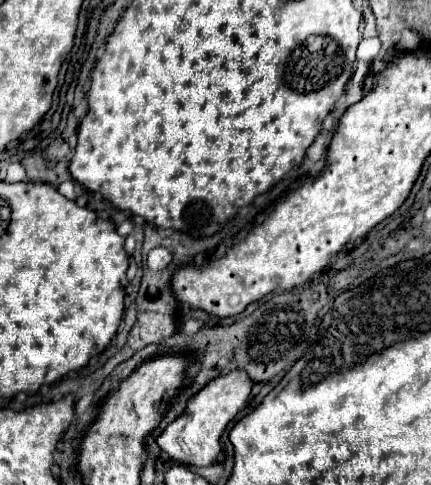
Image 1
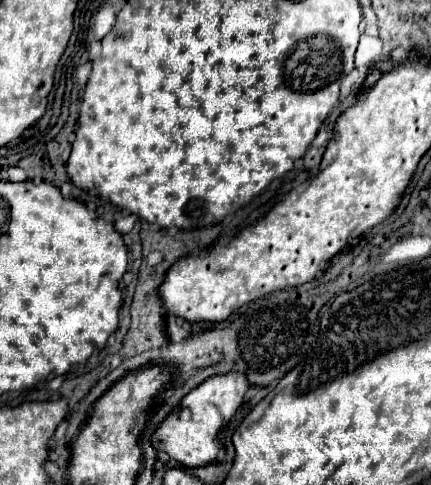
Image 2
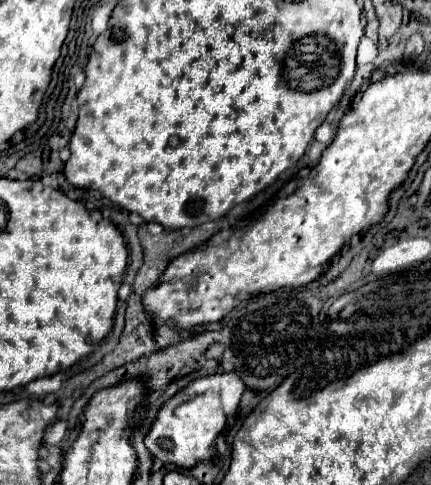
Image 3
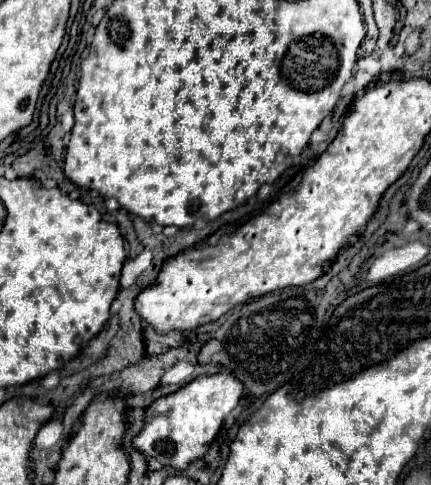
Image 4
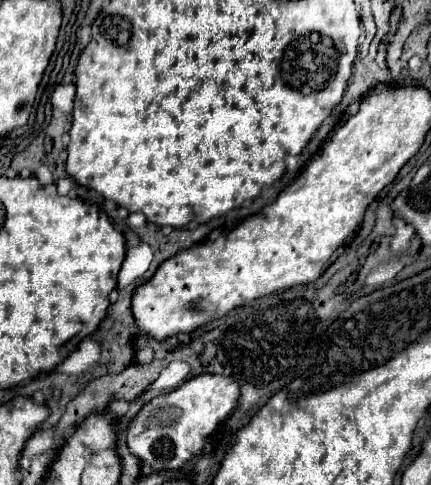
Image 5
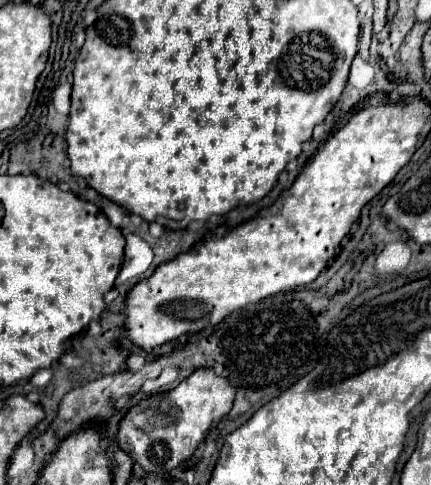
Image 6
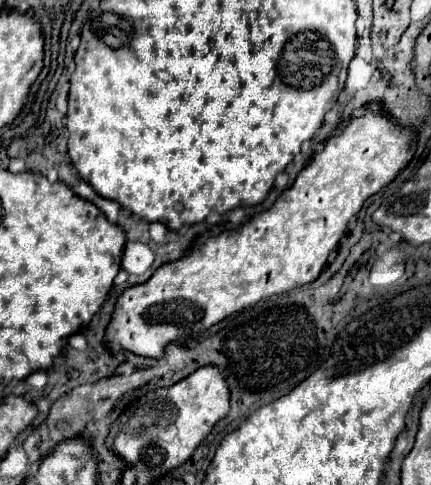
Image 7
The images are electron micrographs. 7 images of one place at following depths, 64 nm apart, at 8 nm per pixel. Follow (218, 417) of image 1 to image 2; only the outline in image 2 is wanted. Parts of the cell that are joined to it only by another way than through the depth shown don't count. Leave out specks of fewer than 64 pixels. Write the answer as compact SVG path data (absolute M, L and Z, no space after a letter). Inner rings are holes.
M228 372L222 376L212 376L194 388L182 400L182 408L172 412L152 436L152 446L166 452L170 458L180 462L186 468L198 468L212 464L218 454L218 434L236 414L244 402L244 394L250 388L244 372Z

